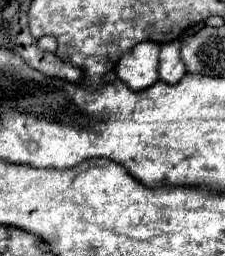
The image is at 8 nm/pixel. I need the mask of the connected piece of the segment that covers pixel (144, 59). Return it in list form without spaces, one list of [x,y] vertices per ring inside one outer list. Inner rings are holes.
[[[143,41],[119,59],[115,73],[117,79],[127,83],[129,89],[141,91],[159,81],[157,65],[159,65],[159,45]]]

